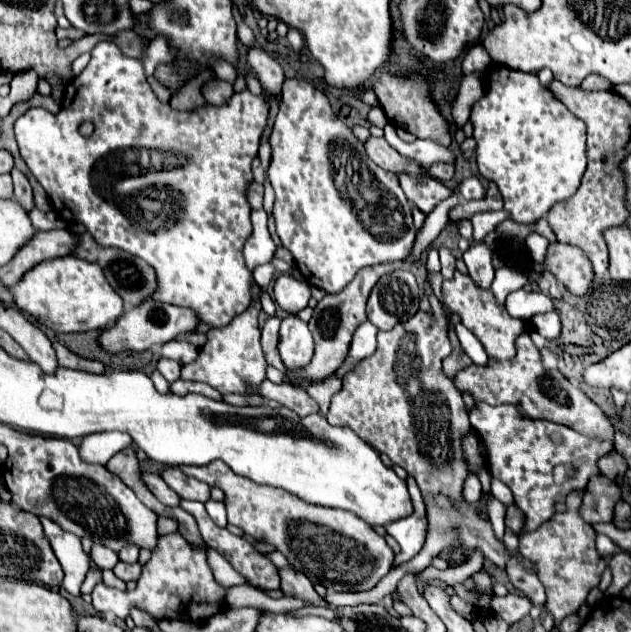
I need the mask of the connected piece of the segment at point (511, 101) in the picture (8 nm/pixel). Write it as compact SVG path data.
M497 65L493 69L487 67L487 91L485 95L473 105L471 111L473 121L473 137L477 141L477 165L479 173L487 181L495 181L501 189L505 211L511 213L511 219L517 223L535 223L541 219L557 201L569 199L577 185L581 183L581 177L585 173L587 165L587 129L583 121L577 121L565 109L561 101L557 101L533 73L521 73L513 71L505 65Z

